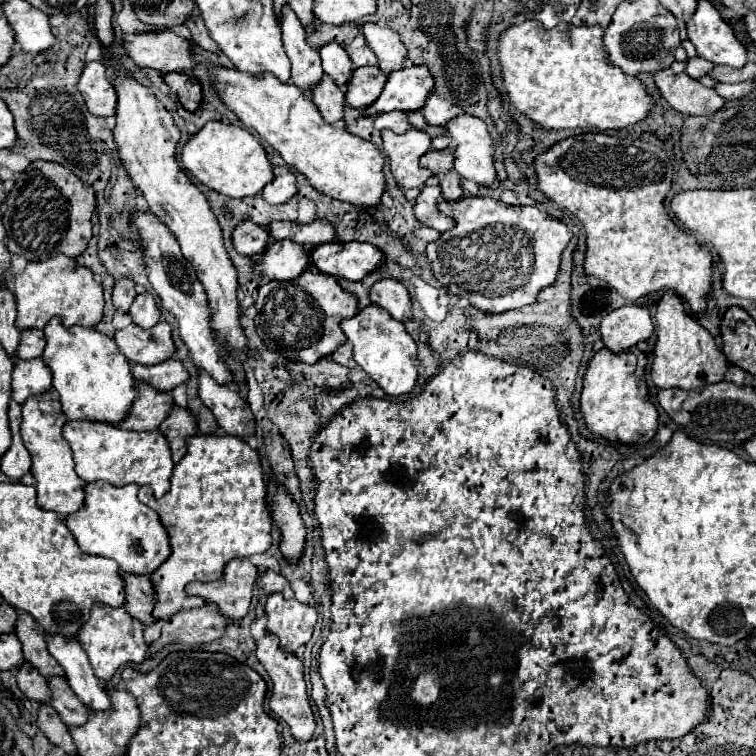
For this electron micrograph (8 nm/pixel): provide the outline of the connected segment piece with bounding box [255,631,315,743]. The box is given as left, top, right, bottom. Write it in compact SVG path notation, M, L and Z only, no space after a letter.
M269 631L261 639L257 639L255 643L257 643L255 655L257 655L259 663L267 669L267 673L273 681L273 691L271 691L271 697L269 697L269 709L273 711L273 715L287 721L287 725L289 725L289 729L291 729L291 733L297 741L301 741L301 743L309 741L313 731L315 731L315 717L313 717L309 695L307 695L307 689L305 689L303 663L295 655L285 653L279 647L279 639L275 639L275 635L269 633Z

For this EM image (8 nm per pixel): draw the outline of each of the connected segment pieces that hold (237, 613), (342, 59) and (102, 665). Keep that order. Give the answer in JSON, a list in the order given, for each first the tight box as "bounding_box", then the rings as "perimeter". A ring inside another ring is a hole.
[{"bounding_box":[185,559,257,621],"perimeter":[[[231,559],[223,569],[223,577],[217,581],[201,583],[193,581],[185,587],[187,595],[197,595],[219,607],[219,613],[231,621],[237,621],[247,615],[253,585],[257,579],[257,569],[249,559]]]},{"bounding_box":[319,43,353,85],"perimeter":[[[329,43],[325,47],[319,49],[321,59],[323,59],[323,71],[335,79],[337,85],[347,85],[353,73],[353,63],[349,59],[349,55],[345,53],[345,49],[337,43]]]},{"bounding_box":[77,607,147,681],"perimeter":[[[93,607],[91,619],[85,623],[83,631],[79,631],[77,639],[83,647],[83,651],[89,657],[91,667],[95,669],[95,675],[101,681],[109,681],[113,673],[125,665],[125,663],[141,663],[145,659],[147,643],[143,639],[143,623],[133,619],[123,607],[111,609],[111,607]]]}]

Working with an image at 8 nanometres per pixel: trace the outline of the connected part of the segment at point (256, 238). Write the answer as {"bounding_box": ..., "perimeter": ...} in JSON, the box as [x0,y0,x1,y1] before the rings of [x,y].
{"bounding_box":[233,223,271,255],"perimeter":[[[239,223],[233,231],[233,245],[241,255],[263,255],[271,245],[271,235],[267,227],[259,227],[257,223]]]}

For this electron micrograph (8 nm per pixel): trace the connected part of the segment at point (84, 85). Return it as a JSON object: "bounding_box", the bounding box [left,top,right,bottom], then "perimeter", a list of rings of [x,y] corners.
{"bounding_box":[77,61,115,117],"perimeter":[[[99,61],[87,63],[77,81],[77,89],[83,95],[87,109],[99,117],[115,115],[115,89],[111,87],[111,79],[107,67]]]}

